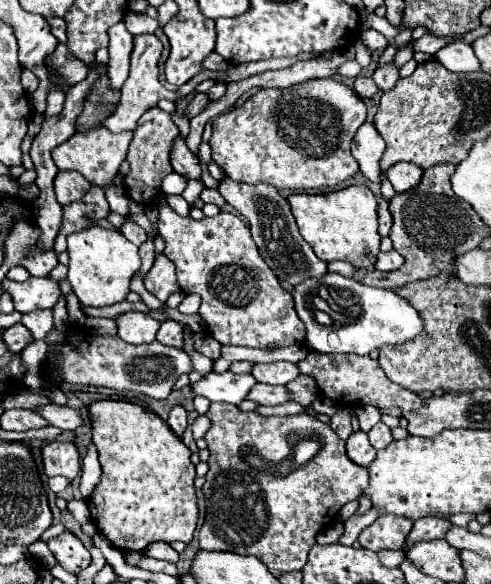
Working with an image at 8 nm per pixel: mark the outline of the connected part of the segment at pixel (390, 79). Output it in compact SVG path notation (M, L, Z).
M384 63L384 65L376 67L376 71L374 71L374 81L376 81L378 89L380 89L380 91L392 89L392 87L396 85L398 77L400 77L398 73L400 73L400 69L398 69L394 63Z

